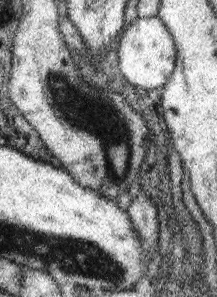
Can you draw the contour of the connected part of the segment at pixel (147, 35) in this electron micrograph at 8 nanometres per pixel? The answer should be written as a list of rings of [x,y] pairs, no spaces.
[[[157,17],[137,18],[136,21],[128,25],[120,33],[121,38],[115,41],[115,48],[117,56],[119,57],[119,68],[125,79],[138,88],[143,89],[157,89],[161,90],[163,85],[170,79],[175,68],[175,59],[177,49],[175,48],[175,41],[173,35],[168,32],[164,23]]]

